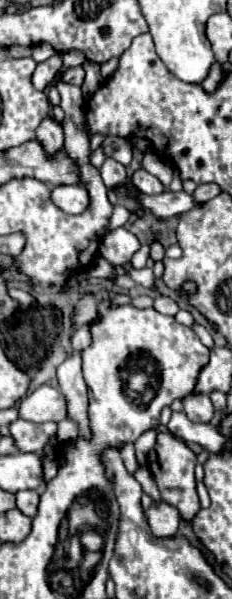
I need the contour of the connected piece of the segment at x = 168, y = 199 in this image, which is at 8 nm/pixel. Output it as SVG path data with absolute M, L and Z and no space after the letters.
M119 184L117 188L113 188L133 200L137 200L145 210L149 210L153 216L161 218L161 220L167 220L167 218L173 218L173 216L179 216L183 212L189 212L191 208L195 208L193 204L193 198L189 194L185 194L183 190L173 194L169 190L165 190L163 194L157 194L157 196L147 196L143 192L139 192L133 184Z

